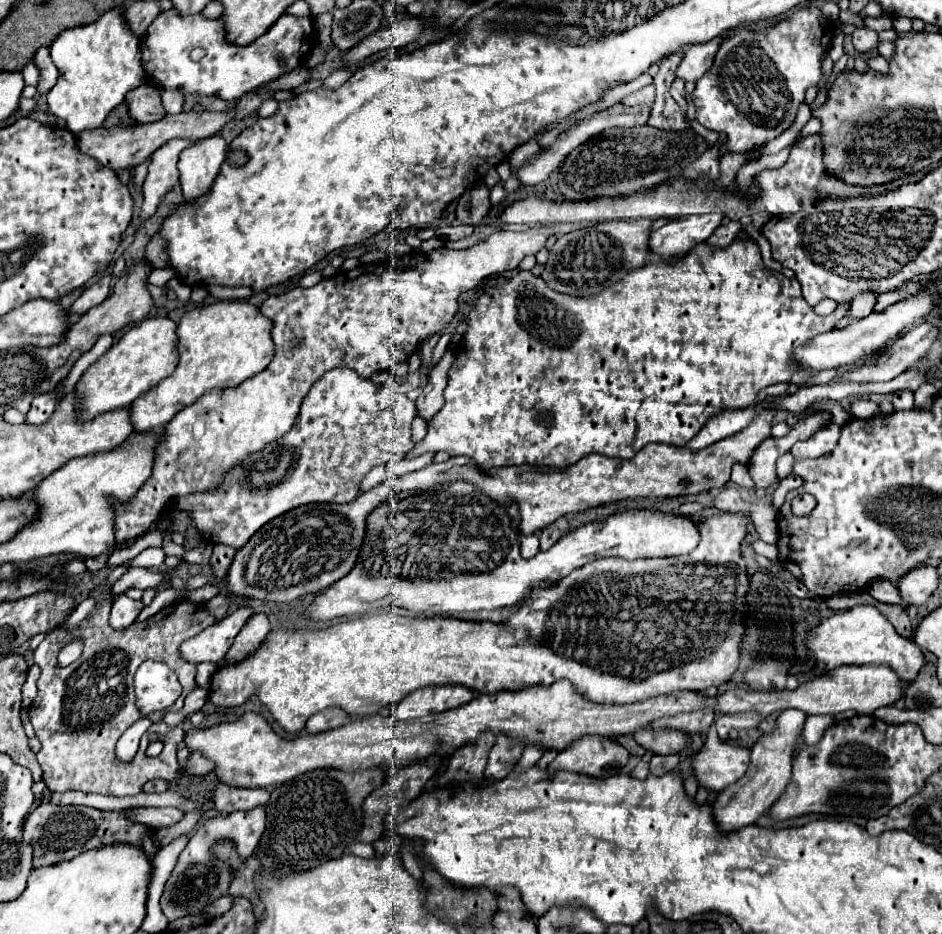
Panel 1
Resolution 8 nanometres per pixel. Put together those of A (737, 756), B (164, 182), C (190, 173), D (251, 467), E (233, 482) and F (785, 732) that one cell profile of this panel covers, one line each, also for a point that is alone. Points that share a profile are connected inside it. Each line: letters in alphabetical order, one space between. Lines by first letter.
A
B
C
D E
F

